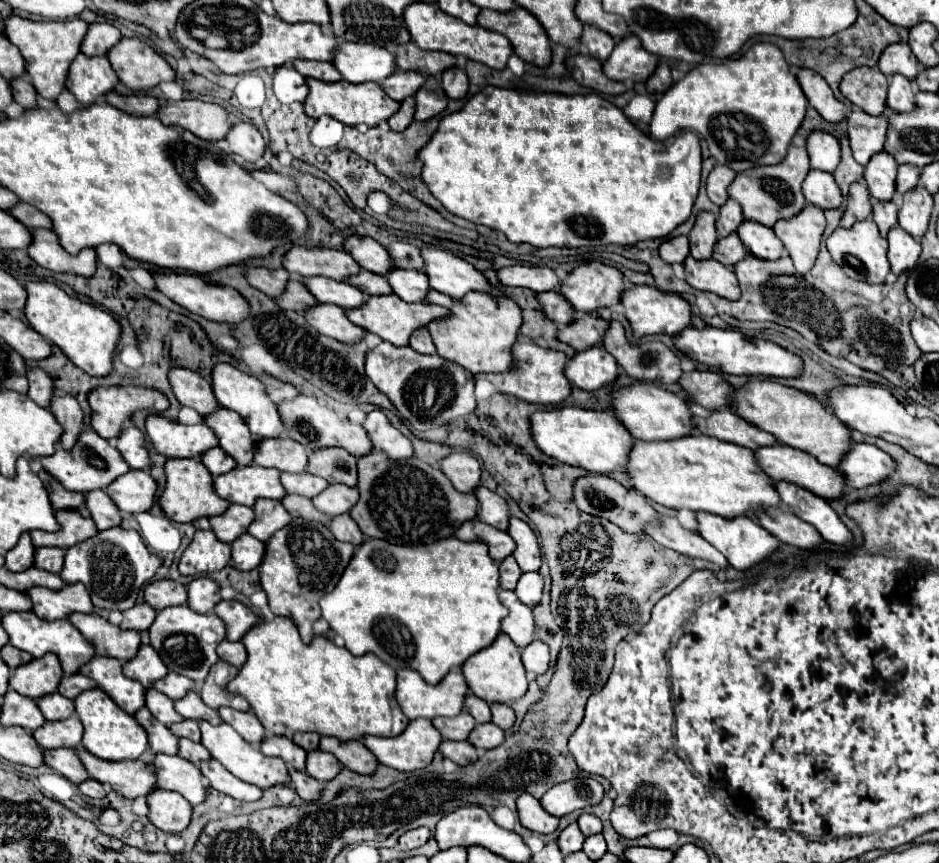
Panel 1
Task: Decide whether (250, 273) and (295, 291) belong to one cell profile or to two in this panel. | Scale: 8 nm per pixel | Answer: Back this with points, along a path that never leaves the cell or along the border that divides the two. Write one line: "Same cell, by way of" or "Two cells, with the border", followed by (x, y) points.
Two cells, with the border (272, 298), (279, 296), (283, 292), (283, 289), (286, 287), (288, 280), (293, 277)

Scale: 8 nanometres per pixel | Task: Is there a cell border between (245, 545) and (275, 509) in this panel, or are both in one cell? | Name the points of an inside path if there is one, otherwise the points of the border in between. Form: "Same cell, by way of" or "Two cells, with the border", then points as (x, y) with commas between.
Two cells, with the border (248, 531), (252, 536), (254, 536), (254, 538), (261, 540), (263, 543), (266, 543)

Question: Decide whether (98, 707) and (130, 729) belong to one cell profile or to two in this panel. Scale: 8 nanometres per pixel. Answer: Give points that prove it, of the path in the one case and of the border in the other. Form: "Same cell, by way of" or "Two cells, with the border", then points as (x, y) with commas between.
Same cell, by way of (98, 713), (124, 719)

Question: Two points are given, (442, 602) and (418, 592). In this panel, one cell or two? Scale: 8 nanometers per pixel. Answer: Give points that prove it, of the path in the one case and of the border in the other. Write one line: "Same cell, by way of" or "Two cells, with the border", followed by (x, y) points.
Same cell, by way of (433, 590)

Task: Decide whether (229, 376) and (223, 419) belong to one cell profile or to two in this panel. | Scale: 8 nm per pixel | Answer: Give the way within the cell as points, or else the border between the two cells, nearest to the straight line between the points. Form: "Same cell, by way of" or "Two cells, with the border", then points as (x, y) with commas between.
Two cells, with the border (219, 407), (233, 410), (242, 416), (252, 436), (258, 442)

